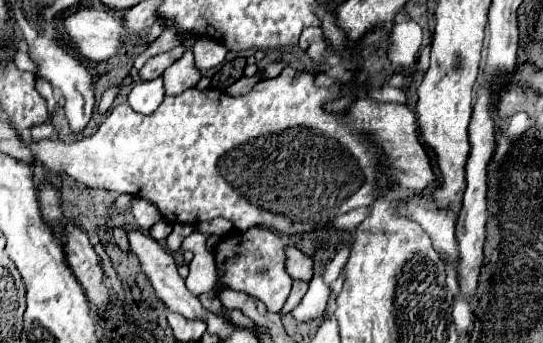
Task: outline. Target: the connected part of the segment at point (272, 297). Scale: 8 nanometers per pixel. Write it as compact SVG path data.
M249 228L247 232L225 236L223 240L217 242L213 250L219 284L261 300L269 312L279 312L293 284L293 278L285 270L287 246L295 246L305 256L313 256L323 246L323 242L317 238L305 238L305 236L281 236L275 232L265 232L265 228Z

